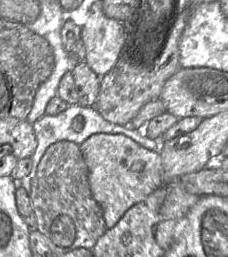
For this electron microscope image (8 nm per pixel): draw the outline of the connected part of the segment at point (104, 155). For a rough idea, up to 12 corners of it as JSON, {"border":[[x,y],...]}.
{"border":[[123,134],[79,147],[107,229],[163,185],[159,151]]}

